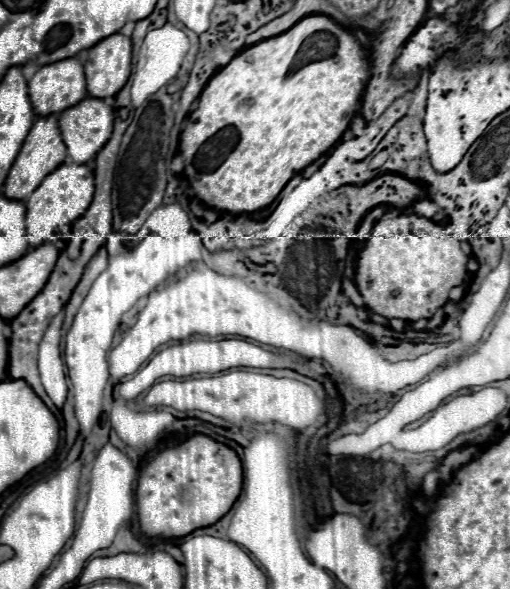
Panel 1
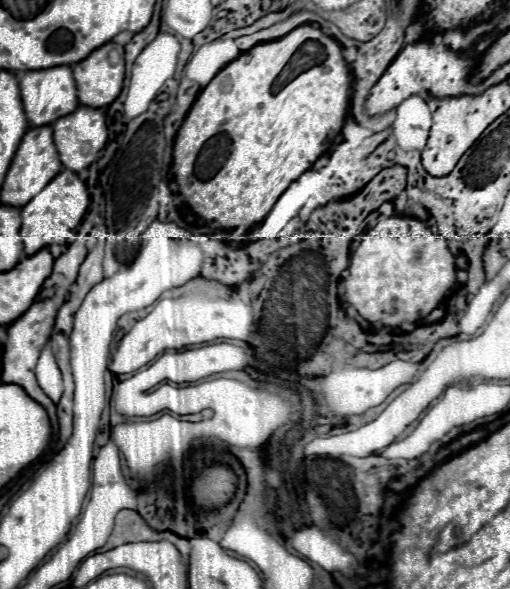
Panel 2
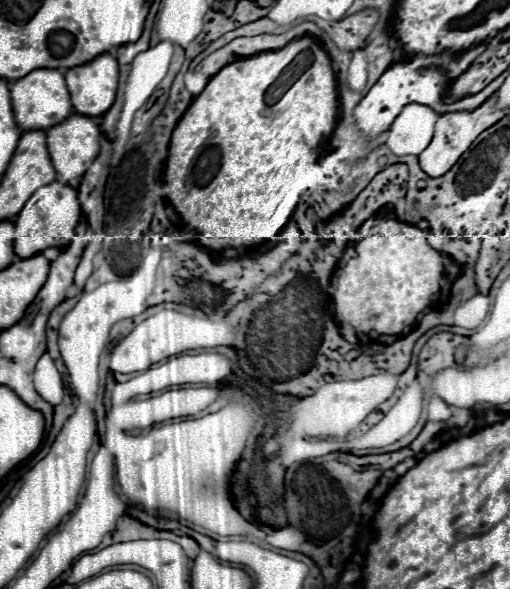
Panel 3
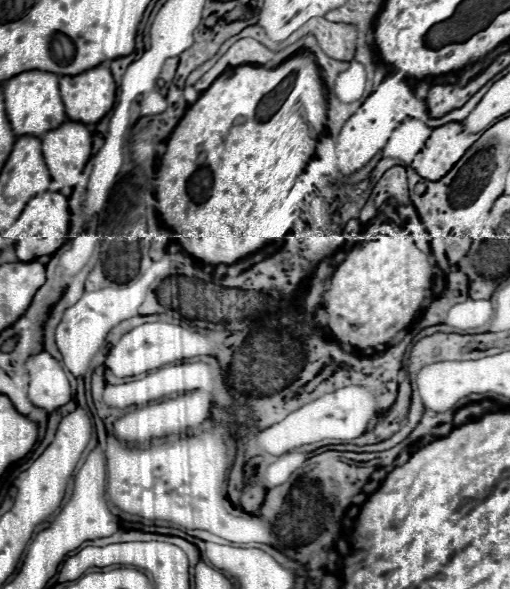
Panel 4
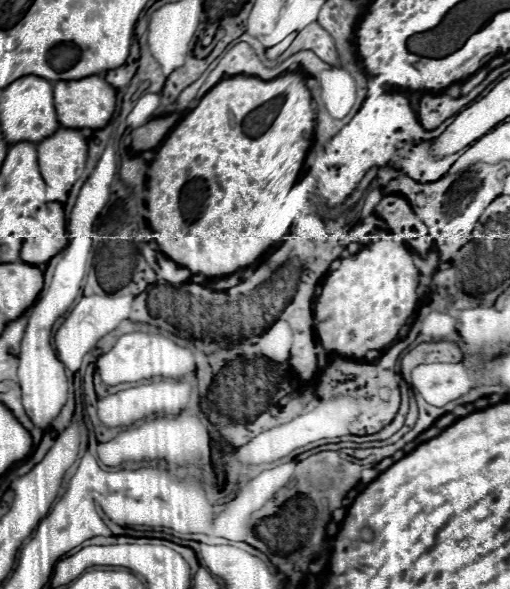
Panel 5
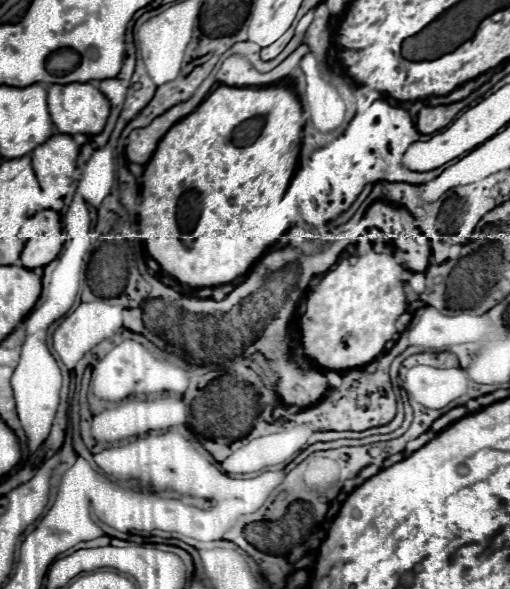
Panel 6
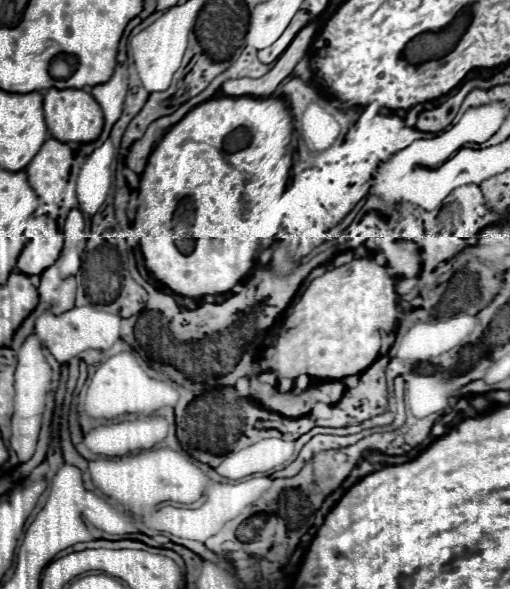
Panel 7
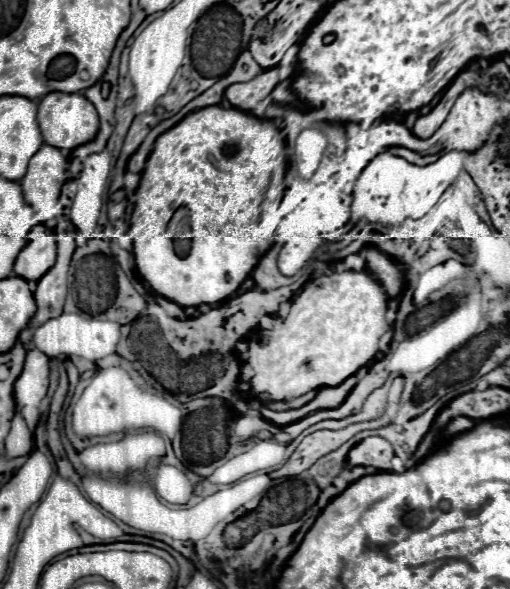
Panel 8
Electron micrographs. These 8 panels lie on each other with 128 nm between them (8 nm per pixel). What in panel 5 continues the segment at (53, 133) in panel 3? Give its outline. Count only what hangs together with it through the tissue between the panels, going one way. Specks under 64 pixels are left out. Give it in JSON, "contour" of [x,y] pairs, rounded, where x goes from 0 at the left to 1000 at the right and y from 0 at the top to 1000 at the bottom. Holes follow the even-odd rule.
{"contour":[[[118,217],[98,234],[86,234],[82,241],[75,241],[71,255],[75,255],[75,282],[78,282],[78,295],[90,309],[94,336],[125,343],[141,312],[157,302],[157,295],[165,289],[165,275],[169,275],[169,261],[173,261],[169,238],[157,231],[157,221]]]}

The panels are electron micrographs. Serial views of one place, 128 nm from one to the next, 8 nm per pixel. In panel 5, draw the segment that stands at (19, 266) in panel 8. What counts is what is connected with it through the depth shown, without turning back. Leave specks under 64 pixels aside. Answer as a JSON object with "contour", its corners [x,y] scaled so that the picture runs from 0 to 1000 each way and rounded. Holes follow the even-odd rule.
{"contour":[[[94,343],[67,360],[55,380],[55,401],[43,414],[39,441],[51,448],[86,448],[129,421],[129,370],[122,346]]]}

